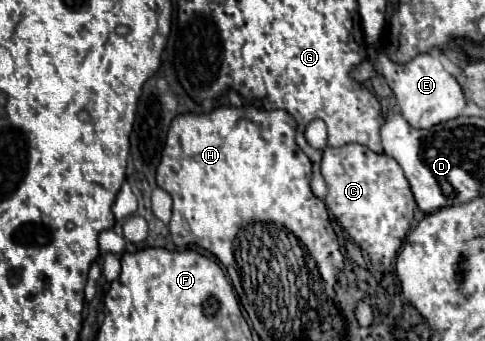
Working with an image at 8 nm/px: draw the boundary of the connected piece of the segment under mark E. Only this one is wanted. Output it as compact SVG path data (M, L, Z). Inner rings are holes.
M419 54L413 60L399 64L389 86L397 96L401 114L413 128L431 128L435 124L457 118L463 114L467 106L467 102L463 100L461 86L455 80L455 76L449 74L439 62L439 58L433 58L431 54Z

